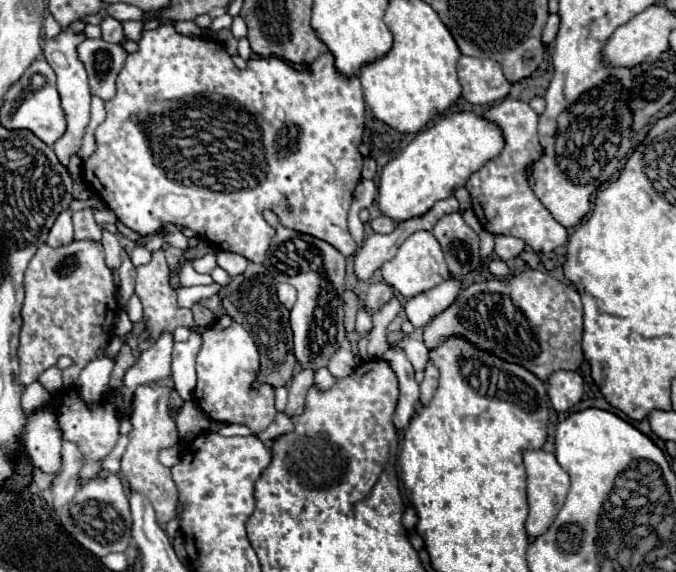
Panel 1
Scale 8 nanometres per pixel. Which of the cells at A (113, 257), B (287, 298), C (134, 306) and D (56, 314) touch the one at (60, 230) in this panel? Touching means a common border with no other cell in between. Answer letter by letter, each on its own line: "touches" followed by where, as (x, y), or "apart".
A: apart
B: apart
C: apart
D: touches (58, 246)

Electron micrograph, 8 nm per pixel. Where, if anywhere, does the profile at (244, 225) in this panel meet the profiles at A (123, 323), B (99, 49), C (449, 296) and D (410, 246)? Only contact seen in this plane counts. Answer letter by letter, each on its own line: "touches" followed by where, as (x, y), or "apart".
A: apart
B: touches (116, 78)
C: apart
D: apart

